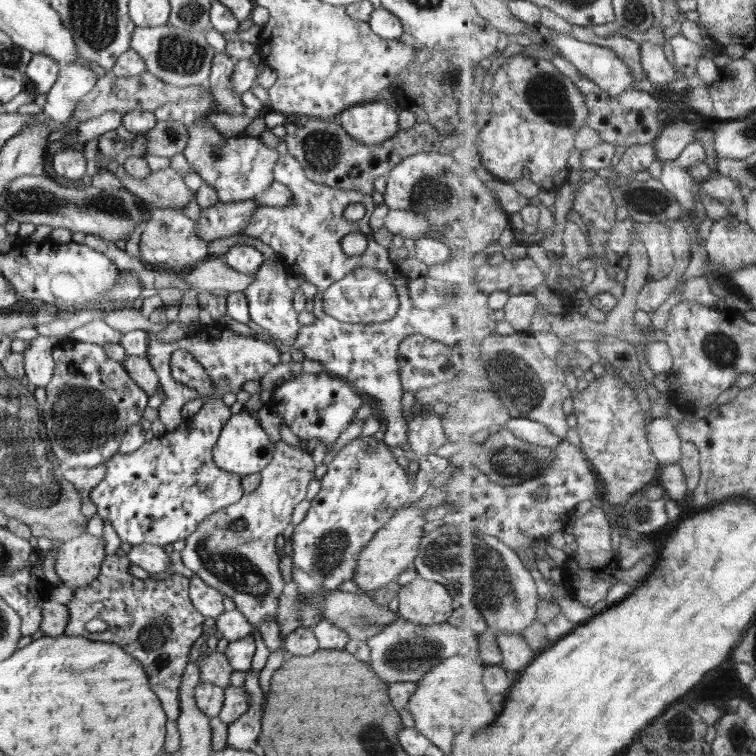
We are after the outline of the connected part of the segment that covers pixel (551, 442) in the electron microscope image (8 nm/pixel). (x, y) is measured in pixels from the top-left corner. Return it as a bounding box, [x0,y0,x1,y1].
[506,417,566,447]

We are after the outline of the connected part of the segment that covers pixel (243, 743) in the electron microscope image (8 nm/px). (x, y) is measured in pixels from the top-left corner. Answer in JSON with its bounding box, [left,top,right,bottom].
[227,670,262,752]

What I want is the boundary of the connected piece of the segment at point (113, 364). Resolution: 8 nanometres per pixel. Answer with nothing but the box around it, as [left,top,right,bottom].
[40,339,148,469]

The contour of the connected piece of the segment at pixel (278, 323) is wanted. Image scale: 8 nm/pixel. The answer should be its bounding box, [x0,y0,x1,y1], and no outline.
[243,262,303,346]

